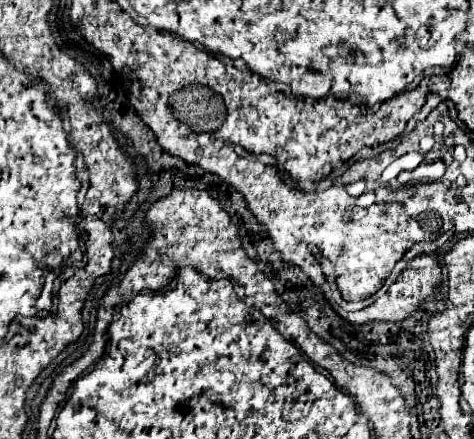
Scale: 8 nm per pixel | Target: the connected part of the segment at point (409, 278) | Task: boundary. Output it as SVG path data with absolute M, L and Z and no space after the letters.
M417 255L415 259L409 261L407 269L403 269L395 283L387 289L387 293L381 295L381 299L377 299L375 303L371 303L369 307L357 311L357 313L351 313L347 311L340 312L340 317L355 323L355 325L361 325L361 323L367 323L367 321L373 321L373 319L379 319L379 321L399 321L399 319L405 319L407 315L411 315L419 303L423 303L427 297L431 299L433 297L433 289L435 285L441 281L441 269L439 265L427 265L427 255Z

